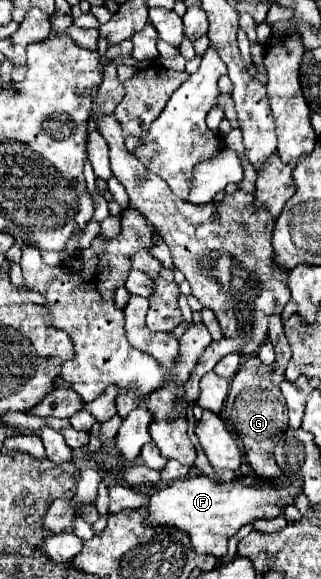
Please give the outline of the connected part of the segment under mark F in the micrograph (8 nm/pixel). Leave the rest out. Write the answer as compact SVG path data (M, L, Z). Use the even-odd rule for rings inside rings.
M189 476L175 480L147 496L147 526L173 526L189 534L199 554L213 554L223 558L227 552L227 540L237 534L239 528L265 516L277 516L283 506L293 502L293 496L301 492L299 482L287 478L285 484L269 484L269 480L257 476L241 476L233 482L215 482L209 476Z

